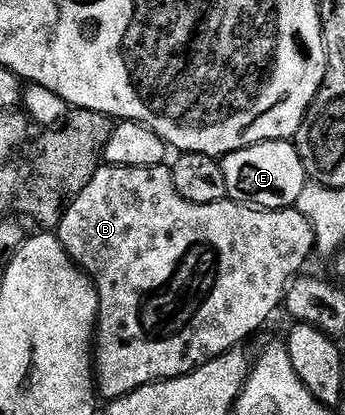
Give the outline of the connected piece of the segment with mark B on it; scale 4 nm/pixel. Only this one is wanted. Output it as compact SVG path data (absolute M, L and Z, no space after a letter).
M104 164L89 179L85 191L73 199L73 203L65 211L57 230L59 242L71 256L72 261L91 278L99 296L99 320L93 342L93 368L97 382L97 393L100 398L114 399L129 395L135 389L152 385L154 381L168 381L170 377L180 377L192 373L199 365L220 357L231 349L240 348L246 337L251 337L271 316L275 308L285 301L287 286L293 278L300 274L303 264L315 253L315 236L311 224L297 207L289 209L257 209L253 205L241 205L238 201L225 200L217 203L201 203L194 205L181 195L177 195L177 187L173 187L171 170L166 164L153 167L121 167Z

